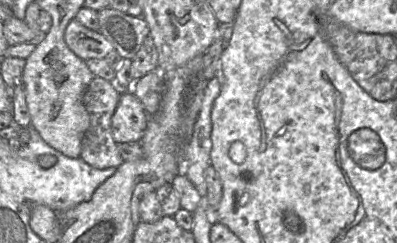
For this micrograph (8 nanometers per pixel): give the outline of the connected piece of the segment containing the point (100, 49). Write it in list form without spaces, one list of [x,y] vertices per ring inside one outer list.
[[[76,19],[69,22],[64,38],[69,49],[83,60],[102,59],[114,50],[103,34],[85,27]]]

